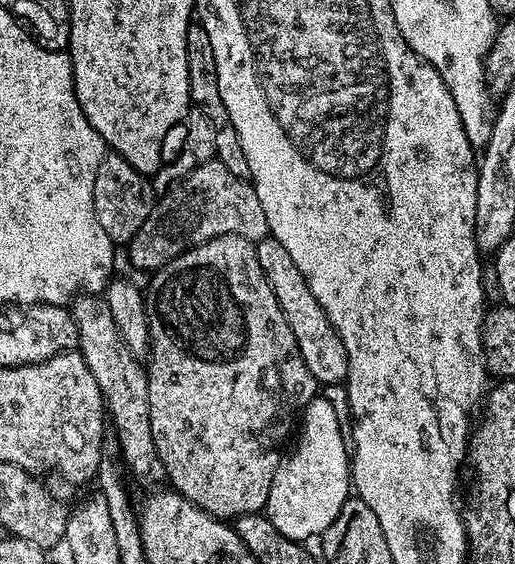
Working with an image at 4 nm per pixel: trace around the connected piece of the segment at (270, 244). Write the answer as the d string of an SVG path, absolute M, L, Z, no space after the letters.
M271 237L256 240L259 265L265 270L267 281L291 325L291 333L295 333L295 341L299 345L299 353L303 353L303 361L307 361L307 369L317 378L318 384L340 384L344 380L349 366L347 365L347 353L343 347L343 341L337 336L337 330L329 324L327 313L315 301L315 293L307 285L307 281L295 269L295 261L291 261L287 249L279 245Z

